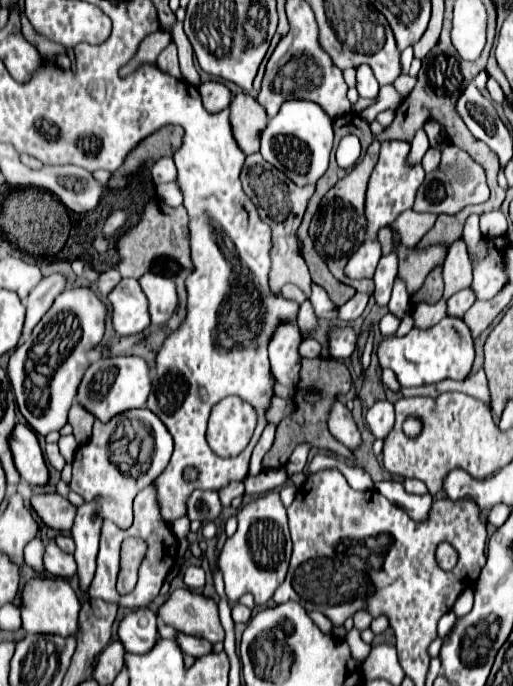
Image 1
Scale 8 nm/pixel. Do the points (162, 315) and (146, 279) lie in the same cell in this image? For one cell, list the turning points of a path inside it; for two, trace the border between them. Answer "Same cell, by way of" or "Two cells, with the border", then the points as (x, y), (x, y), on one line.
Same cell, by way of (159, 316), (153, 308)

